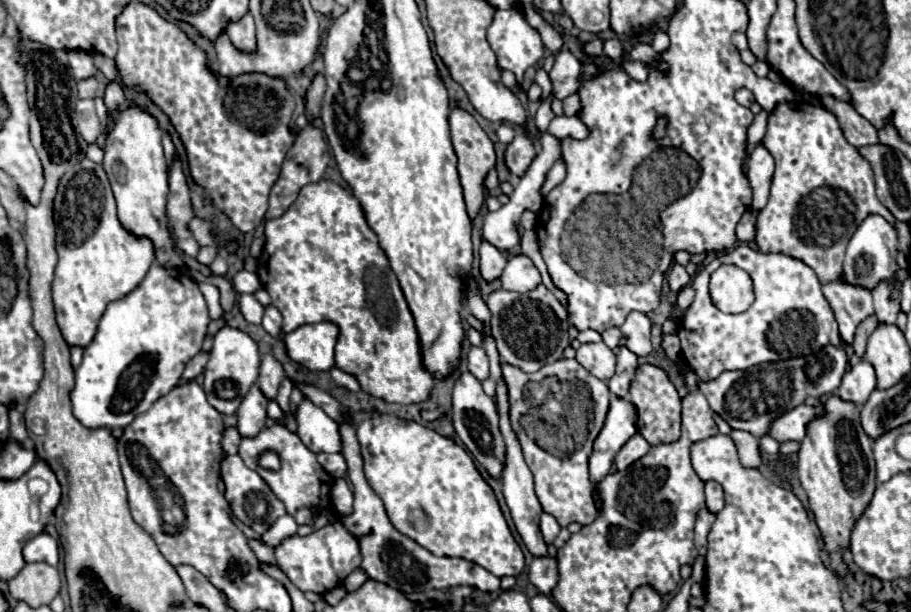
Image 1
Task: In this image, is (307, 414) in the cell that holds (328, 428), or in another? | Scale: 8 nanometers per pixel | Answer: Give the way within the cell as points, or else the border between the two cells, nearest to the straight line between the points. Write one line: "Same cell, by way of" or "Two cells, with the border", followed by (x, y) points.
Same cell, by way of (315, 423)

